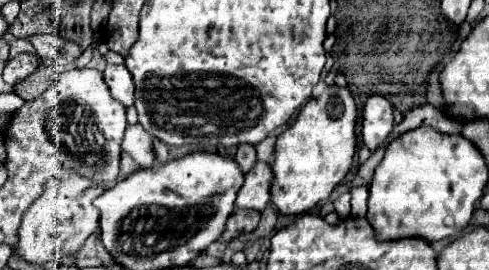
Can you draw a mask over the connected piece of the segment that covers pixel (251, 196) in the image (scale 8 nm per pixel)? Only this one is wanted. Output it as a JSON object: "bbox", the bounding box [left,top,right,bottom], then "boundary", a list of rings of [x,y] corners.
{"bbox":[235,162,273,210],"boundary":[[[257,162],[245,174],[245,184],[237,194],[235,206],[263,210],[271,202],[271,180],[273,180],[271,166],[265,162]]]}

